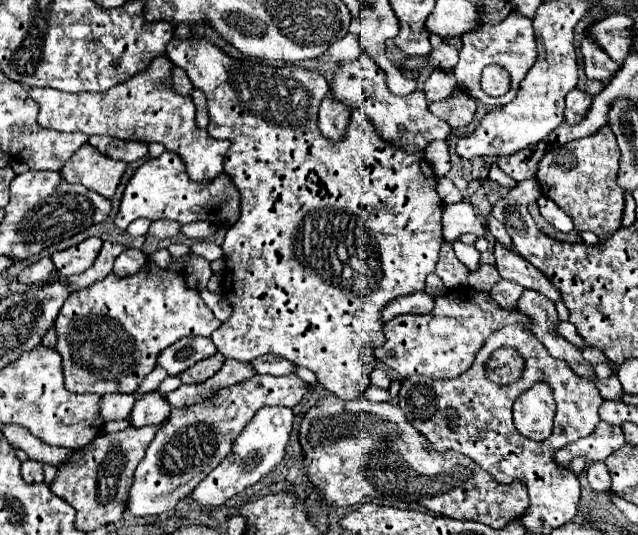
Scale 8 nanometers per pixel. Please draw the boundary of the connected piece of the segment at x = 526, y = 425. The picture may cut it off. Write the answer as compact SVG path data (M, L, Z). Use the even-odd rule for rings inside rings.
M534 384L516 398L514 424L518 432L532 440L546 440L552 432L556 402L550 384Z

